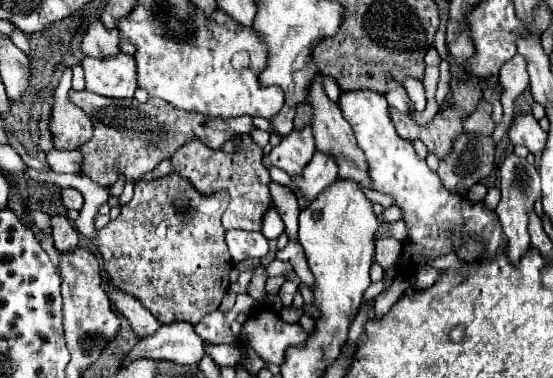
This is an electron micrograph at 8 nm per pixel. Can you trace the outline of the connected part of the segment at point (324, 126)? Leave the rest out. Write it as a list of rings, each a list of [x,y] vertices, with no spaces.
[[[317,75],[317,79],[315,79],[315,85],[313,85],[311,95],[309,95],[309,103],[315,109],[315,117],[313,117],[313,125],[311,127],[313,127],[313,135],[315,135],[317,149],[335,155],[337,165],[339,165],[339,177],[343,177],[343,179],[355,179],[359,185],[363,185],[367,189],[373,189],[371,179],[369,179],[369,173],[367,173],[365,155],[359,149],[359,145],[355,143],[355,135],[351,131],[351,125],[343,119],[339,105],[327,99],[327,95],[325,95],[325,91],[321,87],[321,75]]]

